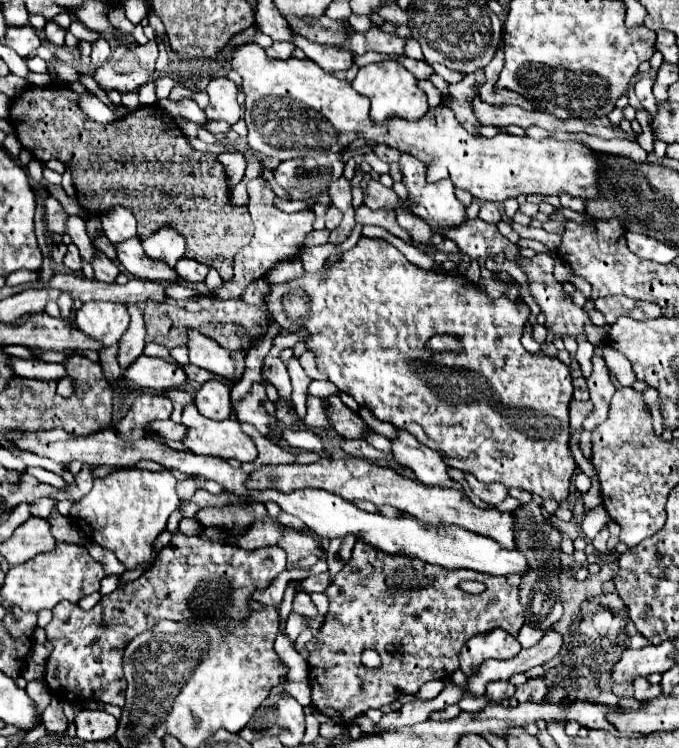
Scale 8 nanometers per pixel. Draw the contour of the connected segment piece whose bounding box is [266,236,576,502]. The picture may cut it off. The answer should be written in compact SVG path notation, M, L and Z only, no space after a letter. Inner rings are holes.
M360 236L358 244L350 248L348 252L342 254L340 262L328 272L316 272L316 274L302 274L286 284L274 284L272 292L266 296L268 312L272 314L274 322L278 322L282 328L296 330L300 326L306 326L312 338L306 342L306 346L316 352L316 368L328 374L328 380L338 386L340 392L354 396L354 400L362 406L368 408L378 420L390 422L396 428L402 428L410 432L420 444L426 444L432 450L438 450L442 456L446 456L446 462L450 468L466 470L472 472L480 482L490 484L490 482L500 482L506 488L524 488L528 492L536 492L542 498L552 498L556 502L562 502L568 498L570 490L570 480L576 472L576 460L570 454L568 440L570 440L570 426L568 426L568 406L572 400L572 376L570 368L566 368L558 358L548 358L544 354L530 354L522 348L520 336L524 332L524 326L528 322L530 310L528 306L518 300L510 302L504 296L500 298L490 298L478 284L470 282L464 274L448 274L442 270L422 270L408 262L400 250L396 250L390 242L382 238L368 238ZM434 334L456 334L462 338L462 352L460 354L430 354L426 350L426 340Z

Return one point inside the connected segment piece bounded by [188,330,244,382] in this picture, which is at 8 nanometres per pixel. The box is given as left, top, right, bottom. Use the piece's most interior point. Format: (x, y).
(229, 364)

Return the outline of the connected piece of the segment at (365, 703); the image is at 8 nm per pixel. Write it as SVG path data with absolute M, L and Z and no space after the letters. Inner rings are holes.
M358 544L354 546L352 550L352 558L350 562L336 574L334 578L334 584L336 588L326 588L326 594L330 598L330 608L328 608L328 614L324 616L324 624L318 632L316 638L312 638L308 644L306 644L306 650L308 650L308 666L310 666L310 688L312 688L312 706L328 716L330 720L338 722L338 724L350 724L354 722L360 714L364 714L368 708L382 708L386 704L392 704L394 700L398 700L400 696L404 694L412 694L412 692L418 692L420 686L428 680L446 680L450 678L452 672L458 670L458 654L460 654L460 648L466 644L468 638L476 636L476 634L484 634L484 632L492 632L494 628L502 628L504 624L524 624L524 608L520 604L520 598L518 598L518 588L510 586L506 582L506 576L484 576L482 572L472 572L472 570L446 570L446 568L440 568L440 566L434 566L434 564L426 564L422 560L410 560L410 558L402 558L402 556L388 556L384 552L378 552L374 548L370 548L368 544ZM428 576L434 576L436 578L436 584L430 584L430 586L420 586L416 582L428 582ZM460 580L478 580L478 582L484 582L486 584L486 592L478 594L478 596L472 596L472 594L466 594L458 588L458 582ZM366 648L374 648L380 658L382 658L382 666L378 670L370 670L366 666L362 666L360 662L360 654L366 650Z

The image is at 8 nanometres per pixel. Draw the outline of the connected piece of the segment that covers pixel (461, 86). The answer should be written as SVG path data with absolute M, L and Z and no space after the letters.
M484 70L480 72L472 72L472 74L462 74L462 80L456 84L448 84L448 96L442 96L442 102L448 104L448 108L452 108L452 112L456 114L456 120L474 136L478 134L478 128L482 126L478 122L478 118L474 116L474 108L472 108L472 100L474 96L480 92L478 88L482 88L486 82Z

